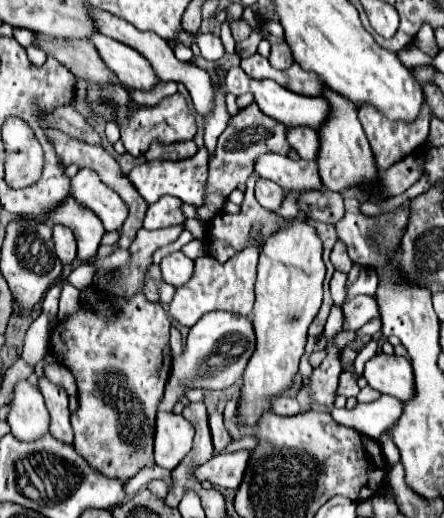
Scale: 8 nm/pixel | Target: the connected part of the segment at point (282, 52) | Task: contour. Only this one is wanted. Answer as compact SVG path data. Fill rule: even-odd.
M274 42L272 44L272 50L270 50L270 64L278 70L286 70L288 66L294 64L294 58L292 58L292 52L288 48L286 42Z

